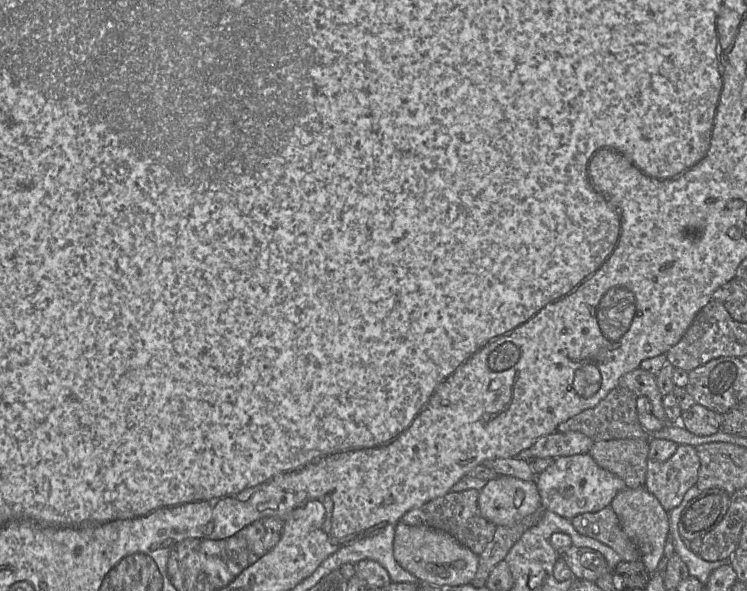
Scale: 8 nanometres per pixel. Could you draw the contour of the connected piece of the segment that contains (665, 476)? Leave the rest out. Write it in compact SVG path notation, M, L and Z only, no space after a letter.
M679 445L666 461L648 459L644 487L669 512L680 505L687 490L696 484L699 468L696 448Z

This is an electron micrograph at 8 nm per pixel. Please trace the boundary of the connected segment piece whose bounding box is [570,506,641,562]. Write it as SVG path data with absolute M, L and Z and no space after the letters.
M610 506L598 512L579 514L570 521L578 533L609 546L622 560L640 560L640 551L625 534L617 514Z

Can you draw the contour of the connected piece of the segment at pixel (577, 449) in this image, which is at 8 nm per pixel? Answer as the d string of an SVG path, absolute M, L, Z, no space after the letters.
M557 432L540 437L531 447L535 458L558 458L589 453L594 441L580 432Z

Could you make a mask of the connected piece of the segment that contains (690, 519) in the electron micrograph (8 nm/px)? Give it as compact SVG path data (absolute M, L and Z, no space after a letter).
M710 488L691 499L680 515L678 530L688 541L703 538L724 518L730 504L730 496L723 489Z

